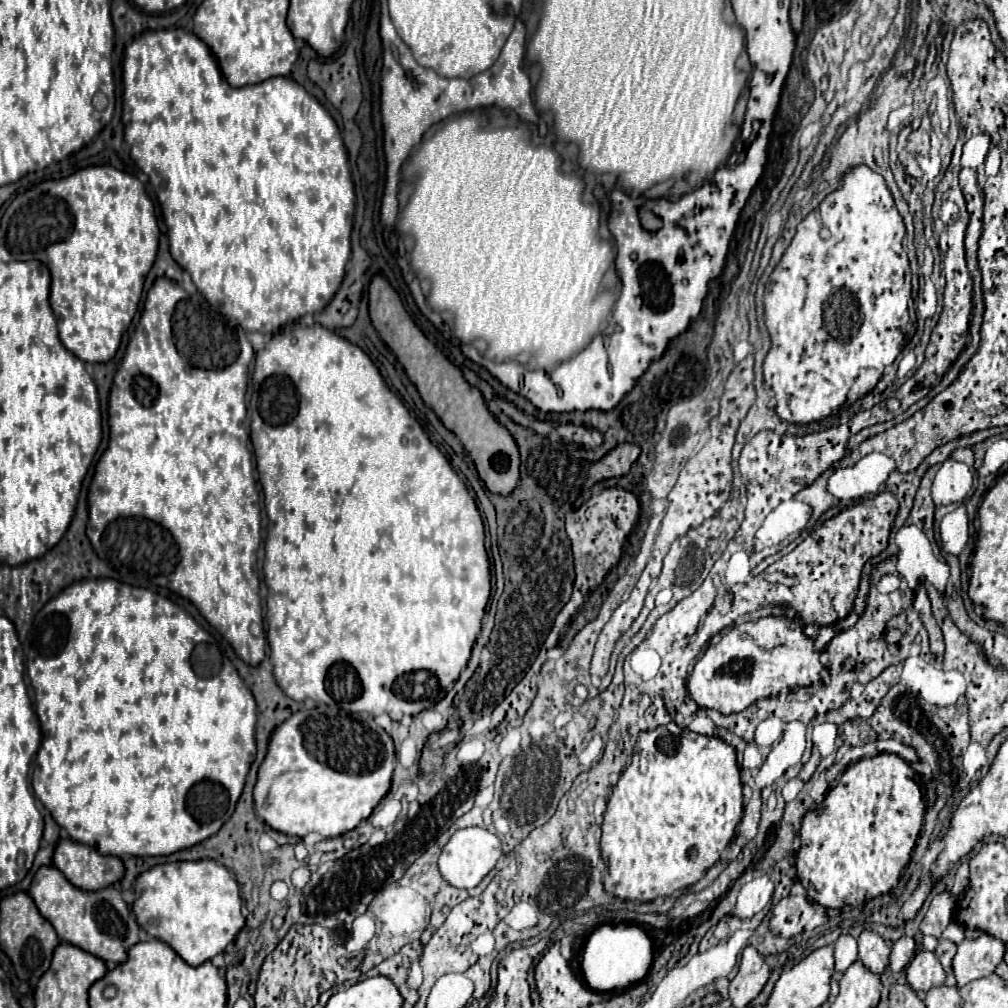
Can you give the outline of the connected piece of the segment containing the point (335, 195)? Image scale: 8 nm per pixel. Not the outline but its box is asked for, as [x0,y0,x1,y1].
[123,28,355,334]

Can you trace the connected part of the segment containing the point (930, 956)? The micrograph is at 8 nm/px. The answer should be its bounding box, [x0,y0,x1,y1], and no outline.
[907,952,945,990]

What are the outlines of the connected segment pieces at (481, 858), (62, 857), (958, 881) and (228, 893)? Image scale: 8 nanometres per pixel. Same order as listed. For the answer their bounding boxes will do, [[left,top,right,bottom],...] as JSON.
[[439,828,501,888],[53,840,123,890],[951,860,969,898],[133,860,245,966]]

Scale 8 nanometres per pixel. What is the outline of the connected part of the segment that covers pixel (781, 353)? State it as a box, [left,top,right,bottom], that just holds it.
[763,164,915,424]

